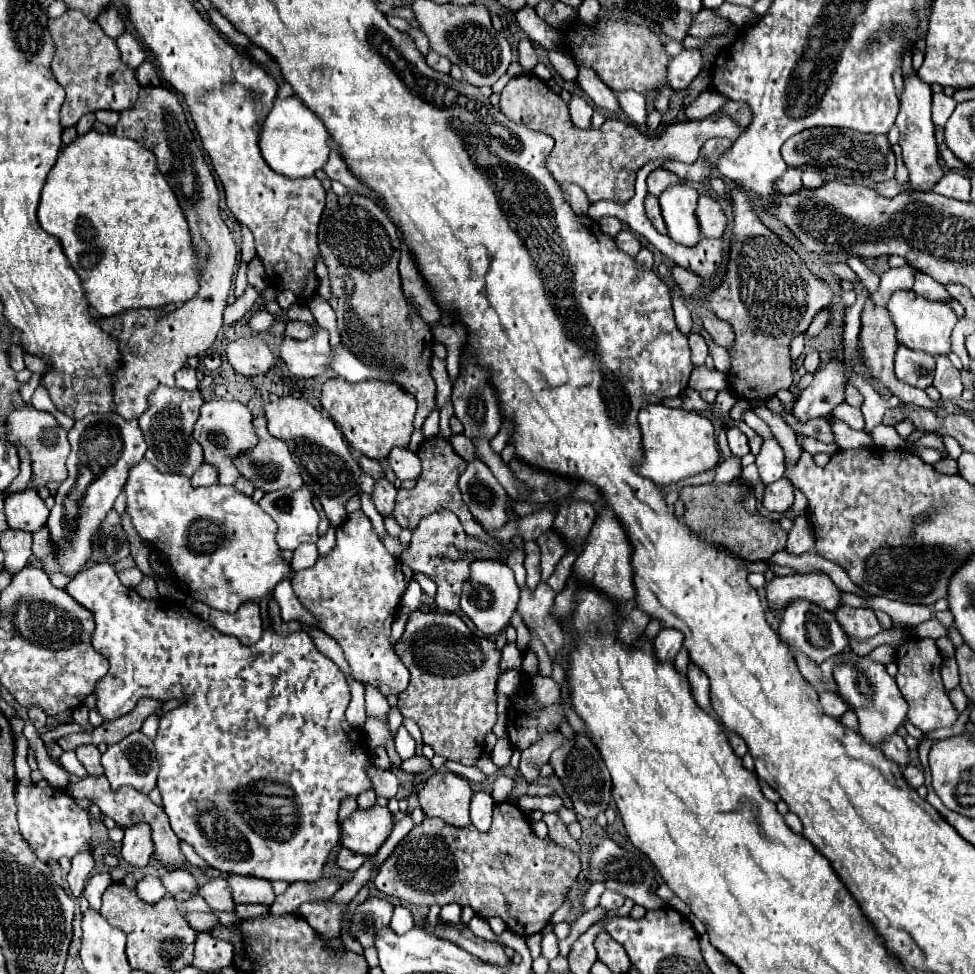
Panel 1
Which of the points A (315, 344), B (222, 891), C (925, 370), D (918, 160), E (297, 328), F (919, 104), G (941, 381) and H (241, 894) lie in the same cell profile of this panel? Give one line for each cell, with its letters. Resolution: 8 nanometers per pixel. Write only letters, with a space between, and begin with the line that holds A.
A
B
C
D F
E
G
H

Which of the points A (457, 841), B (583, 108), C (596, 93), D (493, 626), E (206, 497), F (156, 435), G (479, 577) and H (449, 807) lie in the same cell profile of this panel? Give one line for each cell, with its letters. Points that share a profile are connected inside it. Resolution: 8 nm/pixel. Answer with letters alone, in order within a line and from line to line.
A
B
C
D G
E
F
H

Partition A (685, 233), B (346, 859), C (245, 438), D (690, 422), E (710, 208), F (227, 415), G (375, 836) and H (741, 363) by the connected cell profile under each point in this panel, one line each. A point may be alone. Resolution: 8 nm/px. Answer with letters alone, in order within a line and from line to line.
A
B
C F
D
E
G
H

